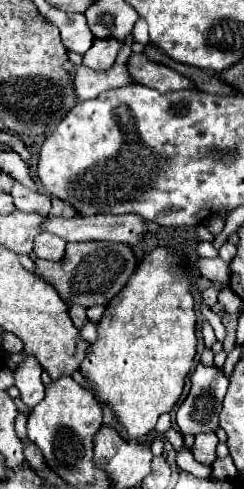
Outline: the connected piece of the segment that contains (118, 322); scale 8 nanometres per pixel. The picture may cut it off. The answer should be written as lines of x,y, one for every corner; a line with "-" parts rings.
155,247
145,255
139,263
133,277
127,281
125,289
105,307
105,313
97,325
99,339
95,345
89,347
87,357
81,363
81,373
87,383
97,391
99,401
109,403
117,415
117,421
127,427
129,439
141,439
151,429
155,429
157,417
167,413
179,401
185,377
193,367
195,347
197,347
197,315
195,315
195,301
191,295
191,281
183,277
187,271
185,259
177,257
165,247

